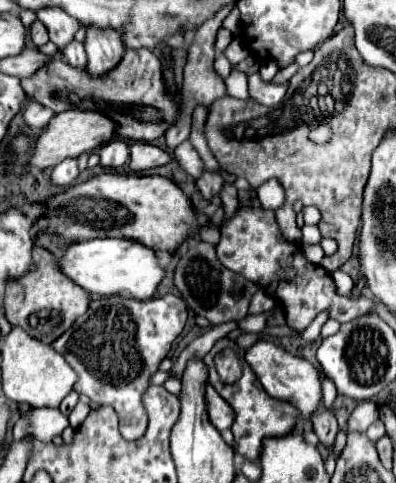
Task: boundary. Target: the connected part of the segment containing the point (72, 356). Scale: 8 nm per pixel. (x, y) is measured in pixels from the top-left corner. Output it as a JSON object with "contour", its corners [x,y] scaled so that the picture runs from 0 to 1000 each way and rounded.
{"contour":[[[419,609],[379,621],[258,613],[227,625],[227,638],[136,704],[131,720],[192,766],[197,791],[187,807],[242,836],[283,841],[303,861],[303,899],[318,911],[348,911],[374,882],[359,820],[465,671],[470,629],[455,613]]]}

